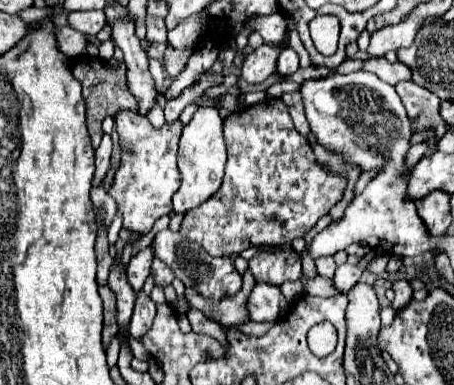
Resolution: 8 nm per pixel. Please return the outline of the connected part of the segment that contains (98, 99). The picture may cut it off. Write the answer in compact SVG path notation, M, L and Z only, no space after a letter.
M81 54L81 56L69 60L69 68L83 86L83 100L87 106L87 128L89 128L91 144L93 144L93 148L99 148L101 134L103 134L101 122L105 120L105 116L111 116L117 110L125 110L125 108L133 110L133 112L137 110L137 102L125 86L125 66L123 66L123 62L119 62L119 66L113 66L111 62L107 62L103 58L97 58L97 56L93 58L89 54Z

